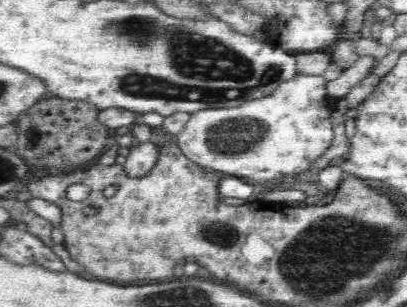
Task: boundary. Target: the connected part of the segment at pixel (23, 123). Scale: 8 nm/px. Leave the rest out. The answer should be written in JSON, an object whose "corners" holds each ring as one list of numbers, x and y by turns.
{"corners":[[58,98,40,100,23,112,17,126,16,152,27,165,38,169,67,169,81,167,101,157,111,129,98,120,98,106,84,100]]}

